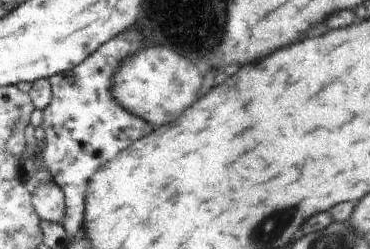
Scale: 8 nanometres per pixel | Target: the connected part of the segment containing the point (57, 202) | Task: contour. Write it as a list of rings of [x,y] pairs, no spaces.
[[[53,181],[43,183],[31,194],[32,204],[40,217],[40,221],[59,223],[65,217],[65,200],[63,191]]]

